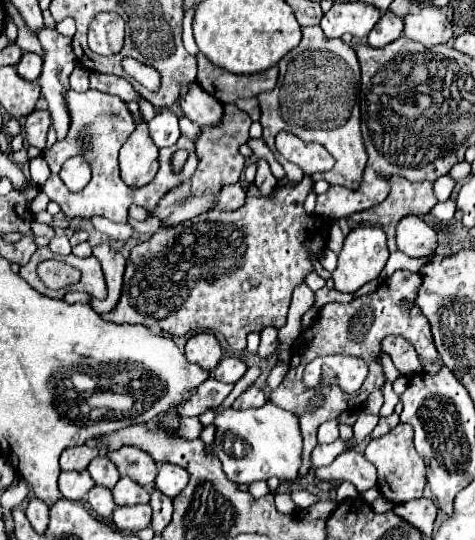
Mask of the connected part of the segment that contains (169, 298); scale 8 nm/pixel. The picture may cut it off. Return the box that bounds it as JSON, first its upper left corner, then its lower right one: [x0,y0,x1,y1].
[103,175,329,351]

